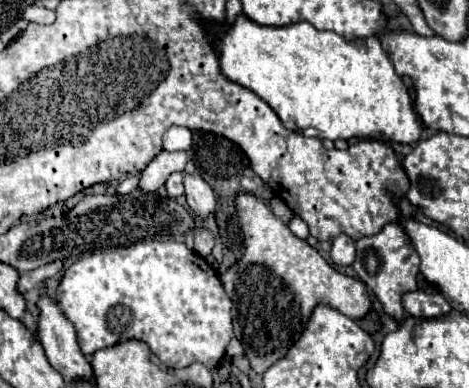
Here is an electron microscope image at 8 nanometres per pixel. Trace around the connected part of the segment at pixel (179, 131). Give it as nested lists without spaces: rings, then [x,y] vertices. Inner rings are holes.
[[[171,126],[163,136],[165,150],[189,150],[191,148],[191,130],[183,126]]]

